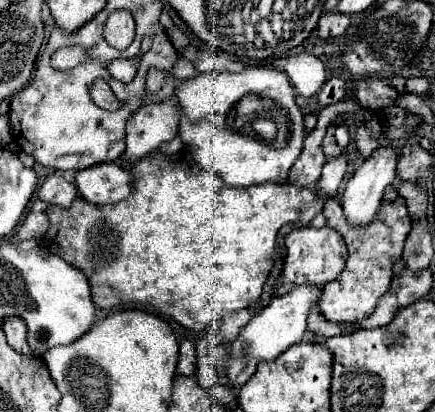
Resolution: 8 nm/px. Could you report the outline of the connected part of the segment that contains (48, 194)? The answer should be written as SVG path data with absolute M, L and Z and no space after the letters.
M60 172L50 174L38 190L40 200L54 204L54 206L62 206L62 208L68 208L76 196L78 196L76 186L72 182L68 182Z

